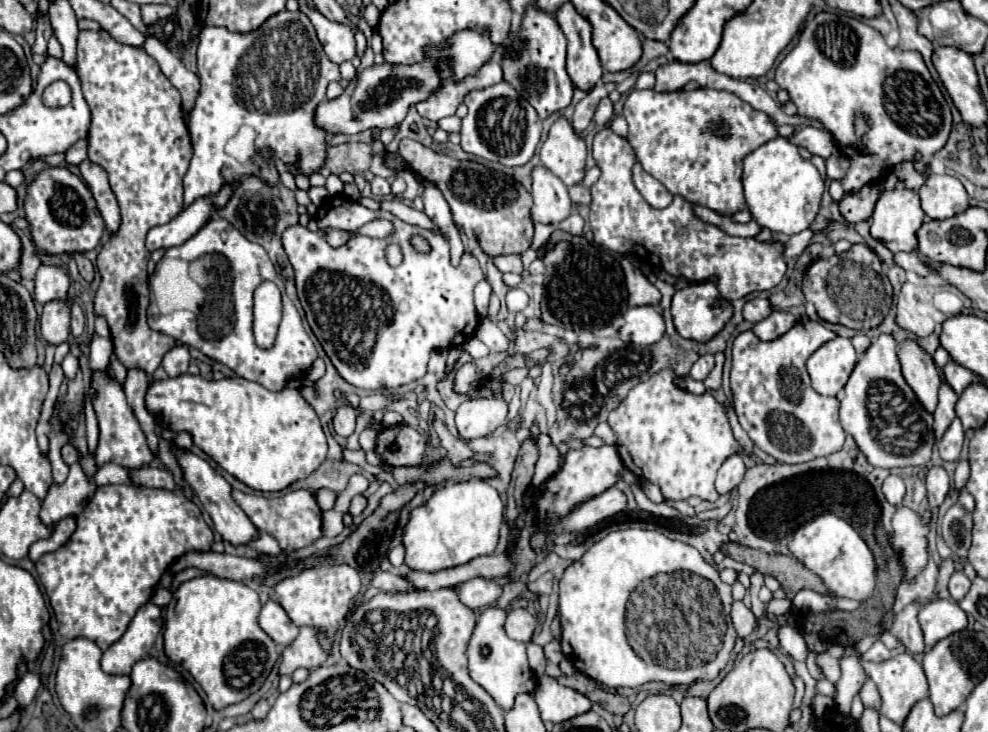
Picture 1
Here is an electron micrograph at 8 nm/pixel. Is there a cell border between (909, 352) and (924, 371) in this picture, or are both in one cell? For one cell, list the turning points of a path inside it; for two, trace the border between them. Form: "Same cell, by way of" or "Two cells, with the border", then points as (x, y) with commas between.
Same cell, by way of (916, 362)

